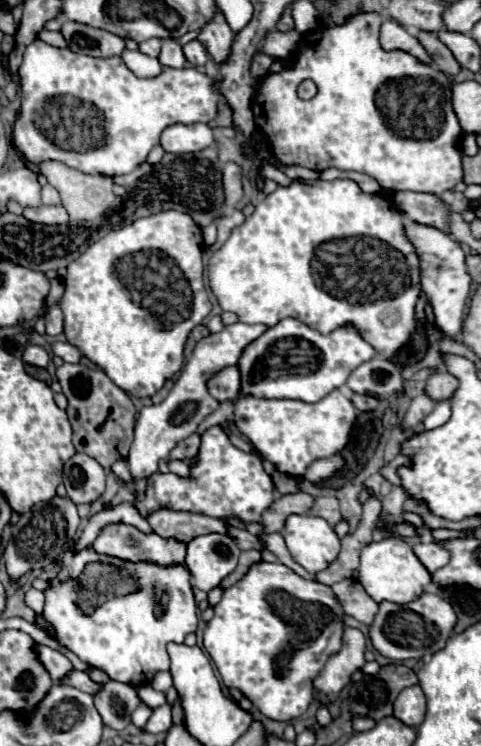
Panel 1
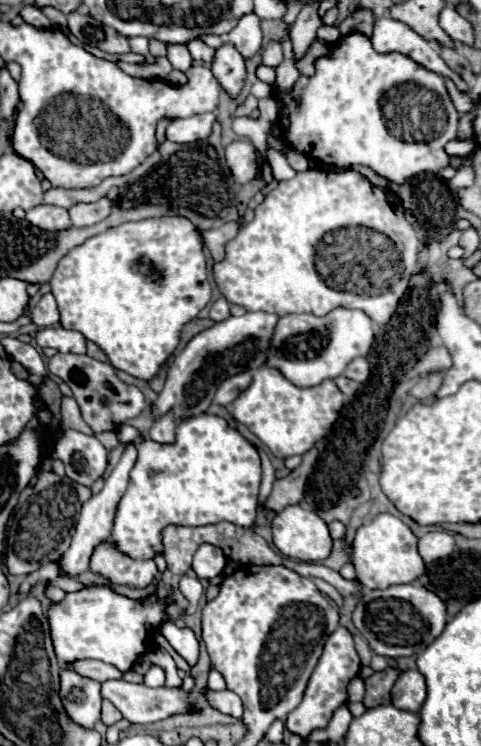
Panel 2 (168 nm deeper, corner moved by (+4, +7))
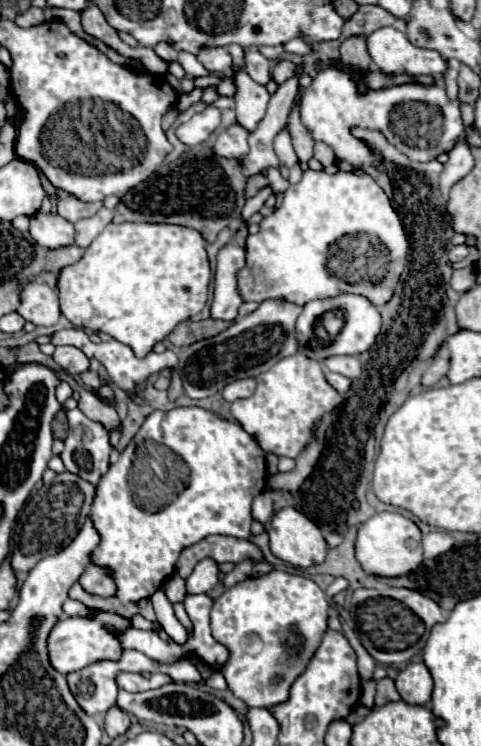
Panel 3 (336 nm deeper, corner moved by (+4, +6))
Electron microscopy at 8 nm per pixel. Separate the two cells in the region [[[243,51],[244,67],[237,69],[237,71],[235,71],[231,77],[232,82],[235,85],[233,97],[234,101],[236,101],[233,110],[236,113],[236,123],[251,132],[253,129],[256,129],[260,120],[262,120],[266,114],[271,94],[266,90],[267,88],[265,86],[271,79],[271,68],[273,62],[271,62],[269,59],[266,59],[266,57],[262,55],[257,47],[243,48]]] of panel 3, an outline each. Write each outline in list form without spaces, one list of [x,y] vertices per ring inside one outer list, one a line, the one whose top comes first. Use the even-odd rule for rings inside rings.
[[[257,47],[243,48],[243,51],[243,64],[246,73],[248,73],[249,77],[251,77],[255,83],[266,86],[271,79],[273,62],[266,59]]]
[[[244,67],[237,69],[231,79],[235,85],[233,97],[236,103],[233,110],[236,113],[236,123],[251,132],[265,117],[271,94],[265,85],[255,83]]]

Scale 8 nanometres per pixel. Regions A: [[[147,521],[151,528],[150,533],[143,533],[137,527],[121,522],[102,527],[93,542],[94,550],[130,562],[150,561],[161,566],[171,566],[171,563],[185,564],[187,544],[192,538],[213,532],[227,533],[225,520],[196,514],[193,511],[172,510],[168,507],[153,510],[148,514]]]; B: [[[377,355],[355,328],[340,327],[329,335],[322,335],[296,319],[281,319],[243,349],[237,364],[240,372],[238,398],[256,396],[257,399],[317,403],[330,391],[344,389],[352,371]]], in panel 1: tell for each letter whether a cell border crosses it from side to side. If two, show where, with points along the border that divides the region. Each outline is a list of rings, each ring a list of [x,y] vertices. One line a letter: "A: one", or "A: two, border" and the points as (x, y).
A: two, border (151, 530), (164, 537), (179, 538), (187, 543)
B: one

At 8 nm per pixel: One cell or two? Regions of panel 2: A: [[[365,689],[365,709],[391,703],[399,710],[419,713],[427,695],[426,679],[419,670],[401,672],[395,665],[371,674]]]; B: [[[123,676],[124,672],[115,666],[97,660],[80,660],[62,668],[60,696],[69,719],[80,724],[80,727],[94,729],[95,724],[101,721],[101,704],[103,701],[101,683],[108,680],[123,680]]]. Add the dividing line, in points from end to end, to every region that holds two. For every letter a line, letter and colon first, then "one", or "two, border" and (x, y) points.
A: two, border (401, 672), (391, 687), (391, 702)
B: two, border (65, 667), (96, 679), (100, 683)

